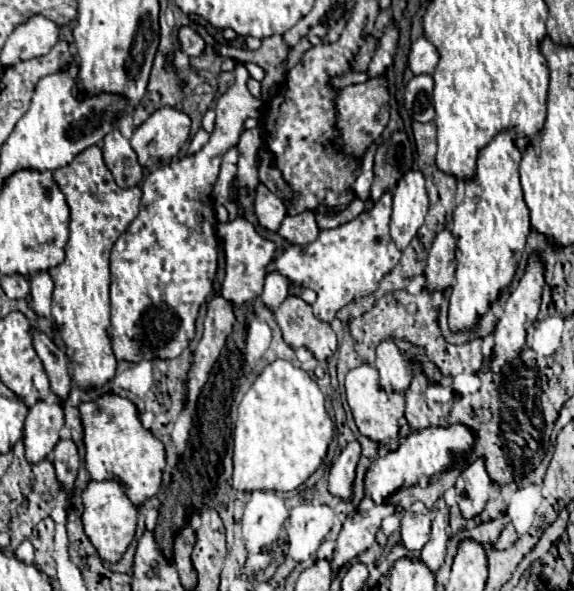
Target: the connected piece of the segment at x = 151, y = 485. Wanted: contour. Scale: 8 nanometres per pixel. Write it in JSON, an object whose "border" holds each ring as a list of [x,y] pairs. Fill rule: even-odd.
{"border":[[[104,394],[98,402],[80,404],[80,414],[84,422],[86,470],[92,480],[118,480],[136,508],[154,498],[160,492],[162,470],[166,464],[164,444],[152,436],[150,430],[142,428],[136,406],[116,394]]]}

